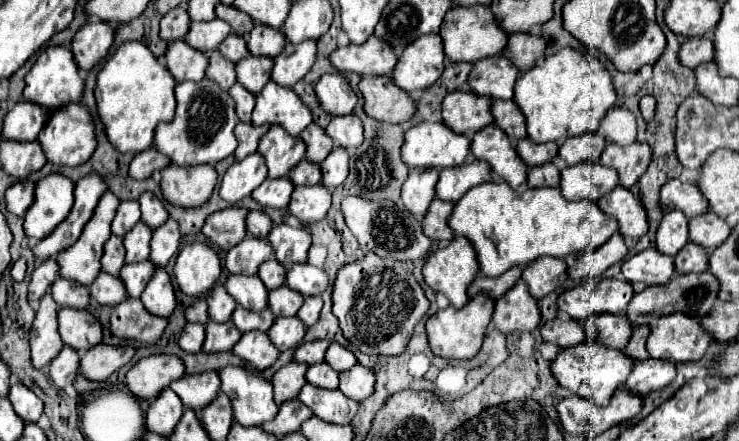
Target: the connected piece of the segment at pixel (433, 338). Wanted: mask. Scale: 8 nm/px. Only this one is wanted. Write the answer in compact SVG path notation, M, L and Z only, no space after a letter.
M478 294L476 298L470 298L468 304L460 310L448 306L446 310L440 310L434 316L430 316L426 322L426 338L428 338L428 346L430 346L432 354L446 358L446 360L452 360L452 358L468 360L468 358L476 356L482 346L486 326L490 324L492 308L494 308L494 300L484 294Z

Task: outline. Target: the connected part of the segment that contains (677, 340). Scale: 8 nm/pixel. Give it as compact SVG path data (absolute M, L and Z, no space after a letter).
M684 314L658 318L646 338L646 350L650 358L676 364L700 360L710 344L712 336L708 336L704 328L700 328L698 318L690 318Z

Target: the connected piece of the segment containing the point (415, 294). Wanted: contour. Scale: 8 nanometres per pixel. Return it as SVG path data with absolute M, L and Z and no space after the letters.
M368 252L364 260L344 264L334 280L332 314L338 318L344 338L364 354L396 356L406 350L418 320L428 312L424 290L400 260L380 258Z

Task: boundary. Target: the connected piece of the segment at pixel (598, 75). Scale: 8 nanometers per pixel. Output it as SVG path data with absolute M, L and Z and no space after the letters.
M564 48L544 58L532 70L520 74L514 86L512 100L516 102L520 112L524 112L528 138L532 142L560 144L570 136L580 136L586 132L594 106L602 104L602 116L604 116L606 110L614 106L616 92L612 88L610 74L596 58L590 58L580 50Z

